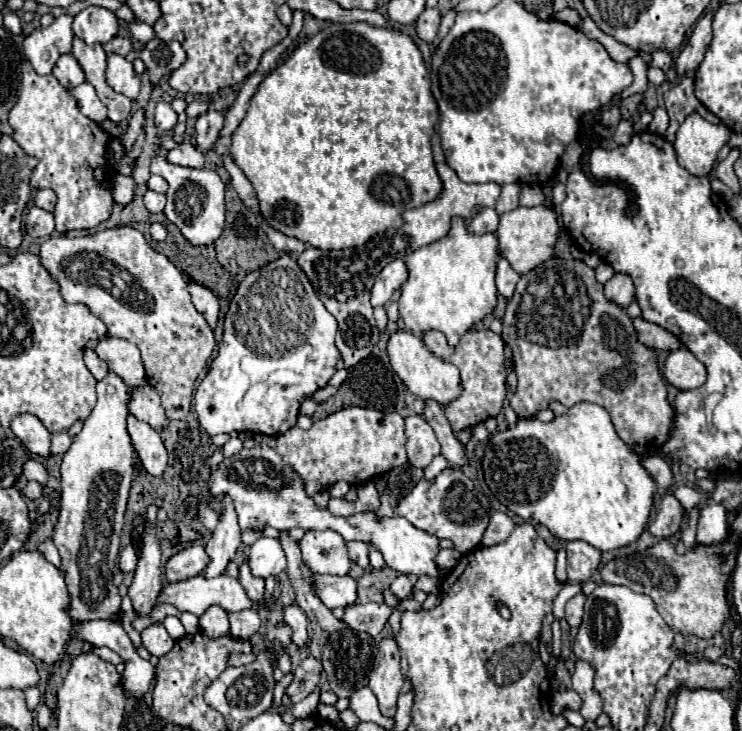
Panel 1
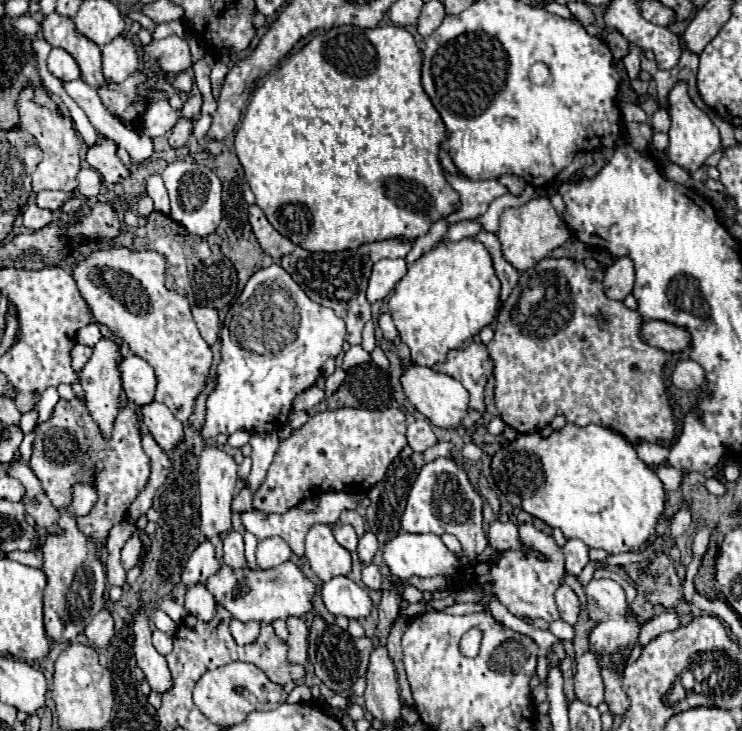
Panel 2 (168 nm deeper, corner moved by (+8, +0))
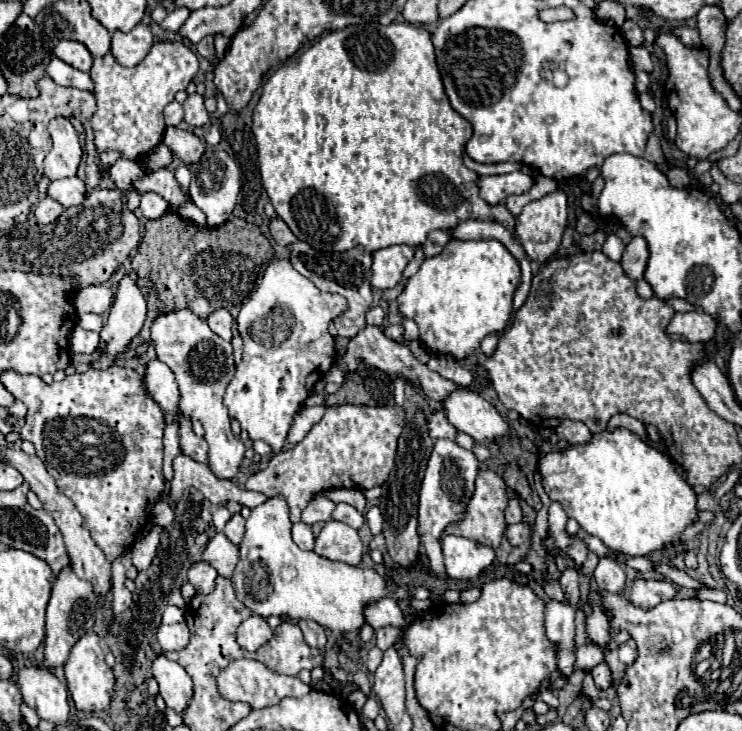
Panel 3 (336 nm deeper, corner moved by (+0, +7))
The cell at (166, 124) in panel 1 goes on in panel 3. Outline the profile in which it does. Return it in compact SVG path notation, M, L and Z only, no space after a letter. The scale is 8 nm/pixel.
M170 102L166 108L164 108L164 120L166 120L166 126L178 126L182 122L182 104L180 102Z

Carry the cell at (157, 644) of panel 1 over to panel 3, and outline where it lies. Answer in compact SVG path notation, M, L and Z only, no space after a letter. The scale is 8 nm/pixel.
M178 622L172 626L158 628L158 642L164 650L182 650L190 642L190 630L186 622Z

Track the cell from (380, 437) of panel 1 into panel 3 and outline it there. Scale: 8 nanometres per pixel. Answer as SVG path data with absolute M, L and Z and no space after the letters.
M330 406L324 418L312 426L306 438L292 450L274 454L264 470L246 480L246 490L266 496L284 496L290 506L290 520L300 522L306 504L330 488L368 490L382 486L394 468L396 440L404 428L404 408L396 406Z

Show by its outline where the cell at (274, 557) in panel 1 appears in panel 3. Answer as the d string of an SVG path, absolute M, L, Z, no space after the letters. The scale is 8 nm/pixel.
M298 522L294 524L292 528L292 538L294 542L302 548L302 550L312 550L314 548L314 530L310 524L304 524L304 522Z

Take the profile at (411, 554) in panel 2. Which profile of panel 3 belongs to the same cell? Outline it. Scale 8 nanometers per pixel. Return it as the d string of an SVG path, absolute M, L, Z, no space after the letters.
M446 536L442 540L442 554L448 576L462 582L478 578L496 560L492 548L460 536Z

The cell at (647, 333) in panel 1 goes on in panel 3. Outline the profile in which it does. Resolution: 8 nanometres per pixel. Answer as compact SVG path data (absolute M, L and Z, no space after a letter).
M686 312L686 314L676 314L672 322L668 324L666 332L672 340L682 340L682 342L708 342L714 338L718 328L718 322L706 314L706 312Z

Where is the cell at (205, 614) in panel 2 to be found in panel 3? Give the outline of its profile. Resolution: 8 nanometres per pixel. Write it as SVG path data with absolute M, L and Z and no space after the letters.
M198 560L190 566L188 570L188 580L192 582L192 586L196 588L196 592L212 592L212 584L216 580L216 570L212 564Z

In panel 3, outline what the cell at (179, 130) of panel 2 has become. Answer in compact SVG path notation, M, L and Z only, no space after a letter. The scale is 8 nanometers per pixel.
M190 94L184 102L184 122L188 122L192 128L204 126L210 122L210 116L204 108L204 98L200 94Z

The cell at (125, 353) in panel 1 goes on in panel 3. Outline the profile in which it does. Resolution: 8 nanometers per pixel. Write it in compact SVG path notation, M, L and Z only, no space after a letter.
M152 360L146 368L144 382L146 382L146 388L148 388L150 396L162 406L162 410L166 414L170 414L170 416L178 414L180 390L178 390L178 384L174 380L172 370L164 362Z

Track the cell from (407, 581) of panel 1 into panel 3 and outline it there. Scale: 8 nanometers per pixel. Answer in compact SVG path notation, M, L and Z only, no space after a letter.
M382 628L382 630L376 630L376 644L380 650L388 650L390 646L394 646L400 638L402 630L398 628Z

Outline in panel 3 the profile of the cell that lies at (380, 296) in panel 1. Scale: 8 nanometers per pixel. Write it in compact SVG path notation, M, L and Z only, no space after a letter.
M398 244L398 246L388 246L382 250L376 250L372 254L372 286L386 290L386 288L394 288L400 278L402 278L402 270L406 268L406 264L414 258L414 248L406 246L406 244Z

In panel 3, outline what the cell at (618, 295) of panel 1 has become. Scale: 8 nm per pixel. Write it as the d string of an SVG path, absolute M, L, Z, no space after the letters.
M634 236L632 242L624 250L624 256L622 256L620 264L628 272L628 276L638 282L638 280L644 278L648 258L650 258L650 252L648 252L646 238L644 236Z

